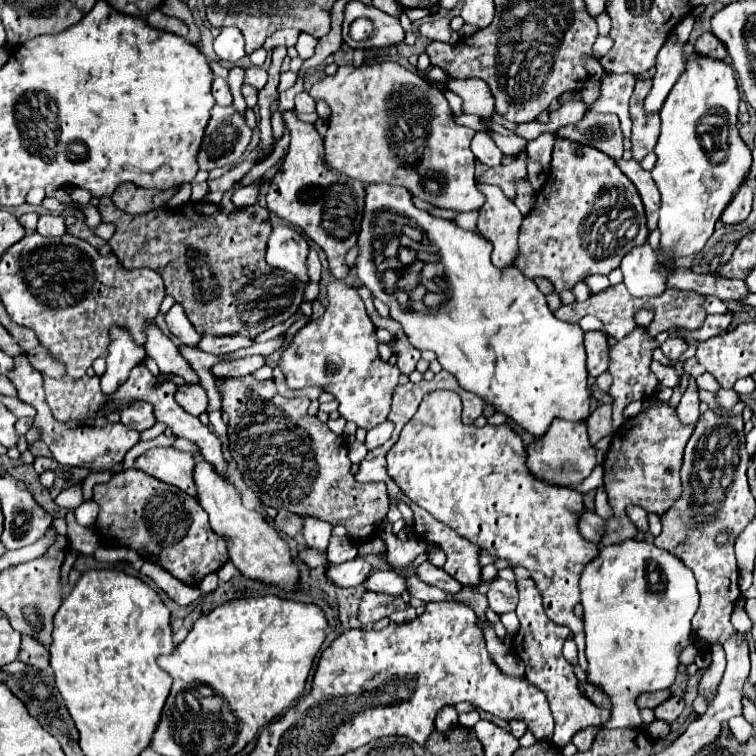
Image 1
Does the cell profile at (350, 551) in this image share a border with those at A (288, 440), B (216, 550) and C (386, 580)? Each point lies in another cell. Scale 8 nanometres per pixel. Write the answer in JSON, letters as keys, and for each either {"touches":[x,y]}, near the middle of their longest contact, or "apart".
{"A":{"touches":[353,539]},"B":"apart","C":"apart"}

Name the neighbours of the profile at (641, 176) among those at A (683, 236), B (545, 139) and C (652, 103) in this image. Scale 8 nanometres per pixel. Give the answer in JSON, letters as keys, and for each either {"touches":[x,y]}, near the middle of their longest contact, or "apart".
{"A":{"touches":[660,197]},"B":"apart","C":"apart"}

